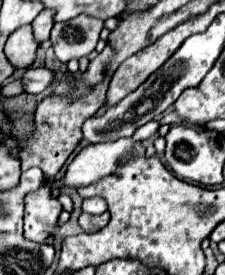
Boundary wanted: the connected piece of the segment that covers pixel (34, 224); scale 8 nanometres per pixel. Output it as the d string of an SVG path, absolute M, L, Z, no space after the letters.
M40 188L38 192L28 194L26 198L30 198L30 202L26 202L24 236L32 242L44 242L50 234L54 234L62 204L52 198L50 188Z

